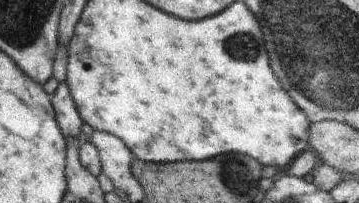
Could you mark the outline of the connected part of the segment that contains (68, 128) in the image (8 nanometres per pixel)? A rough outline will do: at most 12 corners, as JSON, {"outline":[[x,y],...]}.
{"outline":[[66,82],[52,87],[64,136],[83,139],[84,119]]}

